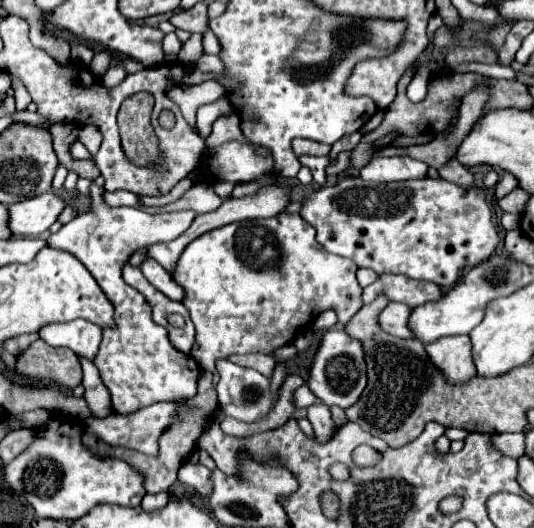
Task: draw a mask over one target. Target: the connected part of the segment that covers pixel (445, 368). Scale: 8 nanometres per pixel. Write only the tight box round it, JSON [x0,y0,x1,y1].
[425,335,477,383]

